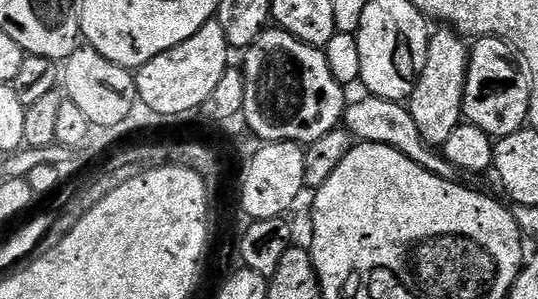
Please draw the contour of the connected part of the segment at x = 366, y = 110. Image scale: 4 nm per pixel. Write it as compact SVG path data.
M374 96L362 97L356 102L354 99L343 111L342 125L351 133L352 139L397 148L397 152L409 156L409 160L421 164L429 172L433 172L450 182L454 182L460 177L461 171L453 164L449 164L449 160L444 158L436 147L425 144L425 140L421 140L421 132L417 129L410 109L403 102L394 102Z

